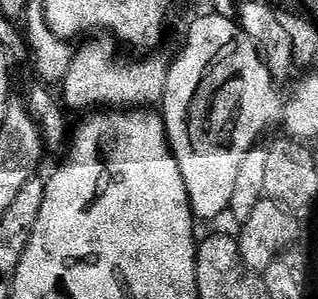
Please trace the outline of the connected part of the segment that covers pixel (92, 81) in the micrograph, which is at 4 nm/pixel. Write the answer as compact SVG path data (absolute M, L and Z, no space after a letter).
M90 38L85 41L86 45L75 51L72 58L72 66L68 66L68 74L60 82L60 100L71 113L89 113L91 110L133 110L143 106L161 105L164 98L164 90L168 86L168 74L170 73L171 61L165 60L158 54L146 54L143 60L134 60L131 64L118 64L116 57L110 53L110 48L106 44L101 44L101 39Z

